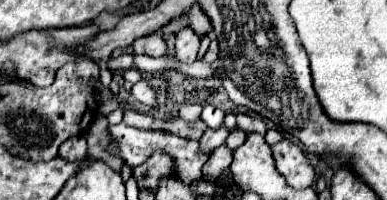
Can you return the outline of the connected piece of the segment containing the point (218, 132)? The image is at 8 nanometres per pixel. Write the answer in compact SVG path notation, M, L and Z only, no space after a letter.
M222 124L220 128L208 128L206 132L204 132L204 136L200 138L200 146L202 146L202 150L204 152L212 152L216 146L220 146L220 144L224 144L224 140L228 138L228 128Z

